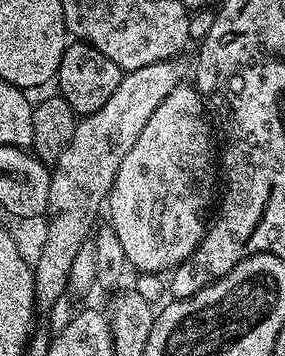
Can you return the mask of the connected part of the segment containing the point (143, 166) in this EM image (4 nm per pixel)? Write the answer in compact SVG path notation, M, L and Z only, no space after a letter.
M185 82L162 98L158 110L150 114L150 122L146 122L142 134L138 134L138 142L134 142L130 154L122 158L122 166L118 166L118 174L112 183L112 193L106 201L106 216L108 212L112 219L109 220L110 227L118 234L118 242L122 242L122 250L126 250L126 258L133 269L171 273L183 260L190 258L202 242L212 191L216 188L218 156L216 152L212 153L212 144L214 148L214 132L205 102L195 87Z

